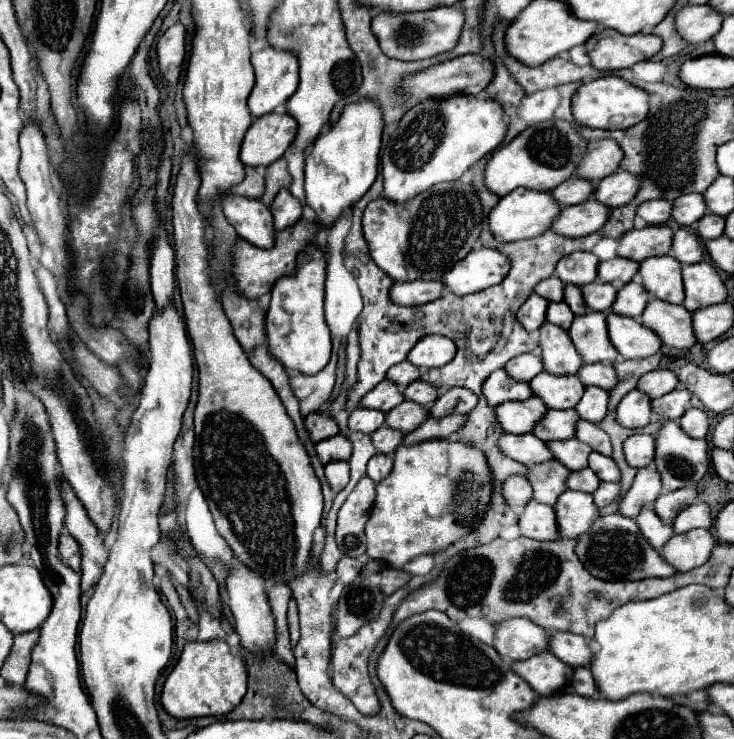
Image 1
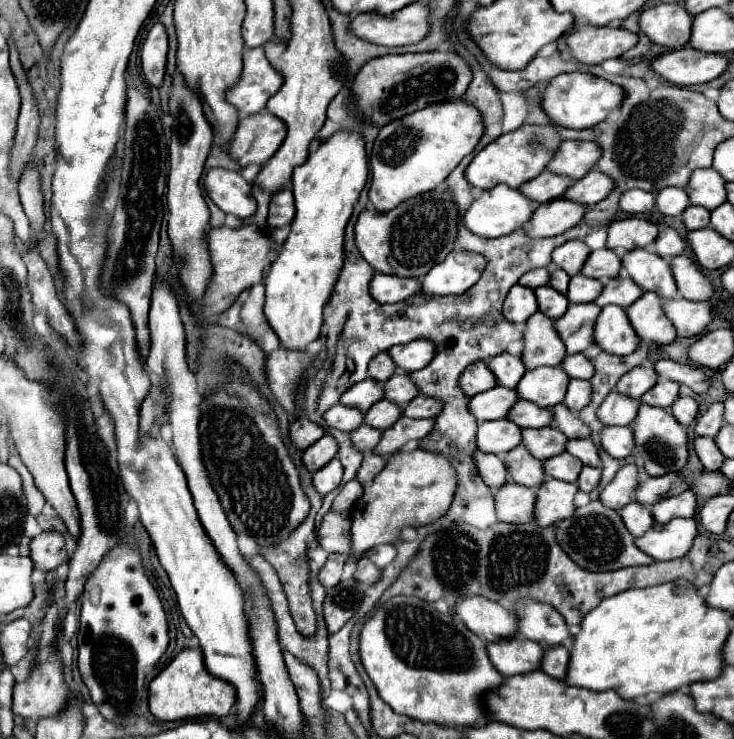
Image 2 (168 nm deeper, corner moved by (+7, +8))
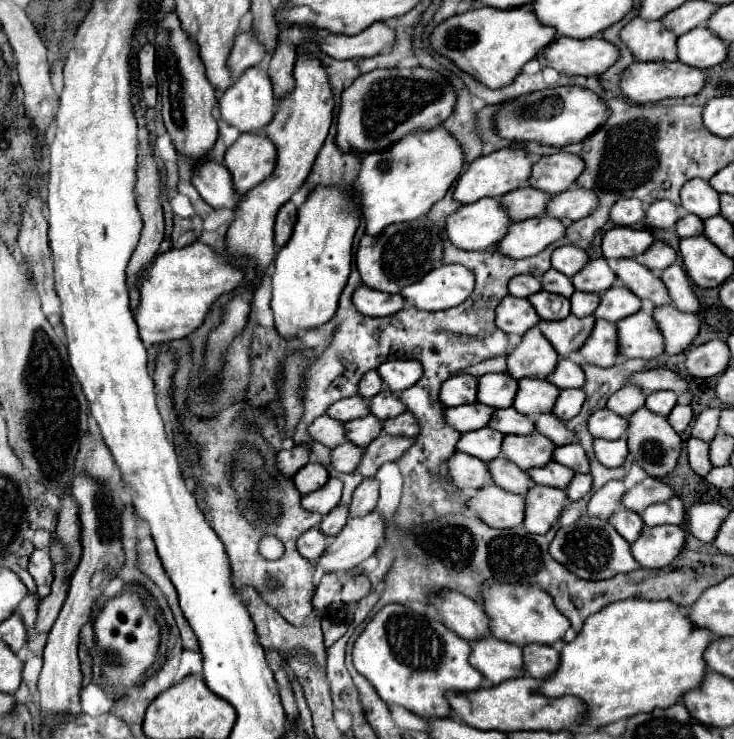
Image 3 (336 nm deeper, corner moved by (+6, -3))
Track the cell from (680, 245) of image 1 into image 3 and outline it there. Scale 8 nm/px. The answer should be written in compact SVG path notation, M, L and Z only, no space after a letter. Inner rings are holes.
M661 240L653 242L653 246L645 252L645 266L653 272L663 272L665 268L669 268L669 264L675 264L675 260L677 252Z

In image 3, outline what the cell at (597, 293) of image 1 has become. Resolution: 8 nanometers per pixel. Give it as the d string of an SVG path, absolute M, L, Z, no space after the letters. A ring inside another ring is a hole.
M575 292L571 296L571 312L579 318L583 316L589 316L597 310L599 306L599 294L593 294L593 292Z

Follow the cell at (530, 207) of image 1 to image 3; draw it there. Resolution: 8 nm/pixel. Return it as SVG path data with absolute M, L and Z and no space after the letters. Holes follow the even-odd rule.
M477 200L447 218L447 236L461 250L487 250L509 232L511 218L499 200Z

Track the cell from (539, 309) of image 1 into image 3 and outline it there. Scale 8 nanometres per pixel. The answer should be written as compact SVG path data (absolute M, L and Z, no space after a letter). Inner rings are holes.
M505 296L501 304L497 306L497 318L495 324L507 334L525 334L529 328L533 328L541 320L531 306L527 298L515 298L515 296Z

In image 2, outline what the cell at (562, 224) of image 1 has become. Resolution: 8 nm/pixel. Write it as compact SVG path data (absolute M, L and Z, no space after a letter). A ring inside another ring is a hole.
M556 199L550 203L542 203L534 209L528 225L526 225L526 233L528 237L554 237L560 235L564 231L568 231L570 227L576 225L576 221L580 221L584 217L586 207L568 199Z

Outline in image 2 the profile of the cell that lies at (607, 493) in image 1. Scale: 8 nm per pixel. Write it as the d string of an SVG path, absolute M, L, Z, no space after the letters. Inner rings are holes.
M584 465L582 471L580 471L580 475L578 475L578 487L580 487L580 491L590 493L600 483L600 473L602 473L600 467L588 467L588 465Z

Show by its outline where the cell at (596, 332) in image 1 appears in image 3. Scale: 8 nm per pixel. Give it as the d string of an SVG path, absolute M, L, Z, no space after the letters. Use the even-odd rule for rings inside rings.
M569 314L565 320L559 322L539 322L539 328L543 336L553 344L559 356L567 358L571 352L577 352L589 338L591 330L595 326L595 316L577 318Z

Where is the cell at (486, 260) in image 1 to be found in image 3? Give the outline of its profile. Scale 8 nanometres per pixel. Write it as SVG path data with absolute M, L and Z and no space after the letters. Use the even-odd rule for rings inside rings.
M445 264L425 274L417 284L411 284L409 288L401 290L401 294L407 302L411 302L419 310L447 310L463 304L471 296L473 288L475 288L475 276L469 268L461 264Z

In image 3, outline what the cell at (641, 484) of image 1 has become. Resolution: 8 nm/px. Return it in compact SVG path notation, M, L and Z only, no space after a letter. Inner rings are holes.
M621 480L605 484L601 490L597 490L591 496L589 506L587 506L587 514L607 520L621 506L621 498L625 496L625 492L627 492L627 488Z

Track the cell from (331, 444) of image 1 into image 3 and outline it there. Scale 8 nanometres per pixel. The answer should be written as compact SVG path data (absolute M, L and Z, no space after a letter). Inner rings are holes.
M309 462L293 476L293 482L297 484L297 490L301 494L307 494L307 492L313 492L315 488L321 488L327 482L327 478L329 478L329 474L323 464Z

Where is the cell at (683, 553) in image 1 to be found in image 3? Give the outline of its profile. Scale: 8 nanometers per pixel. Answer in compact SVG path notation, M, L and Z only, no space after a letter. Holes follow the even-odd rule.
M645 526L631 552L643 568L665 568L679 556L683 546L685 530L681 526Z

